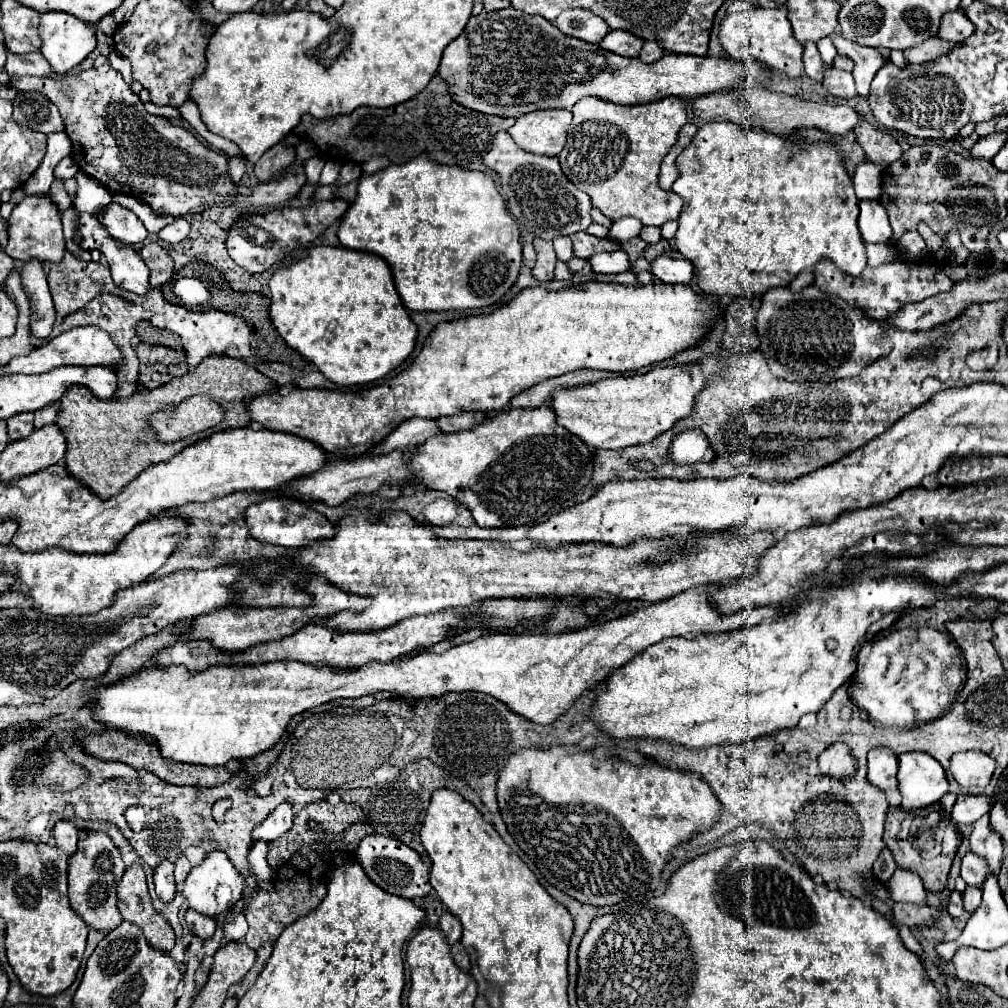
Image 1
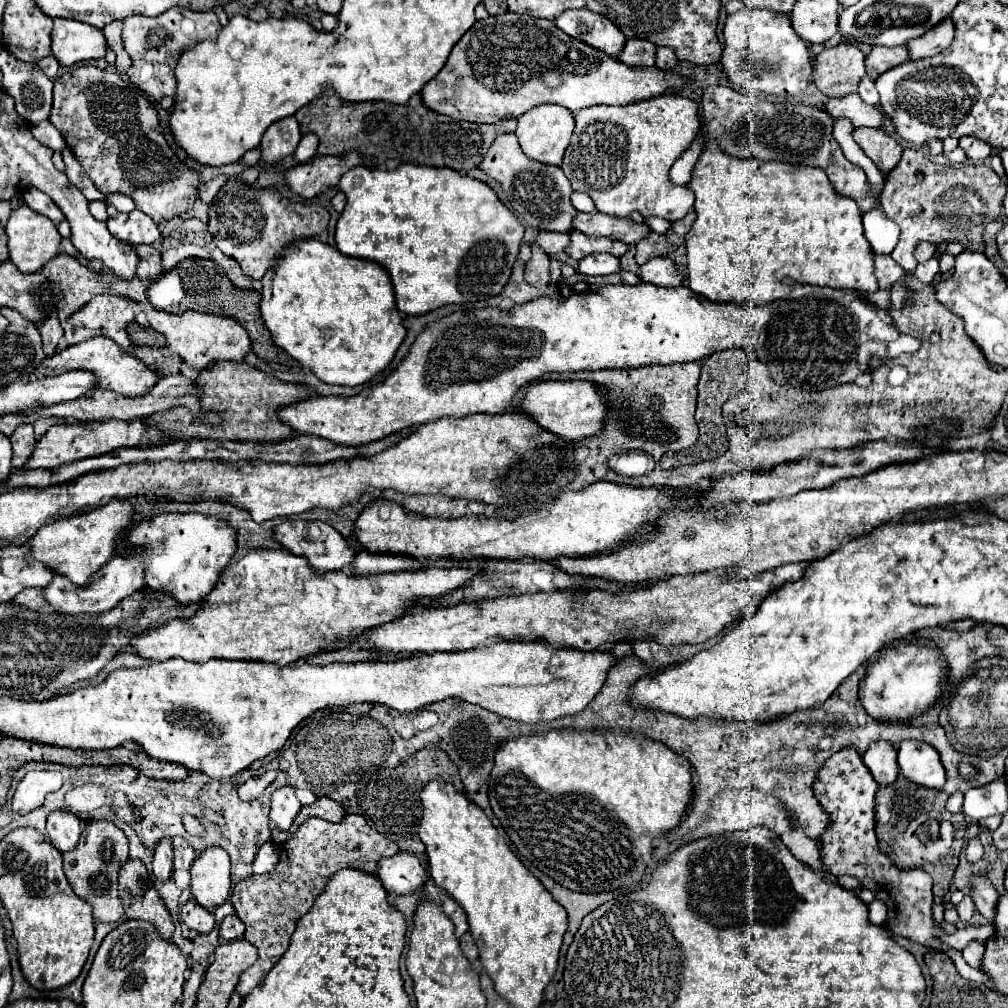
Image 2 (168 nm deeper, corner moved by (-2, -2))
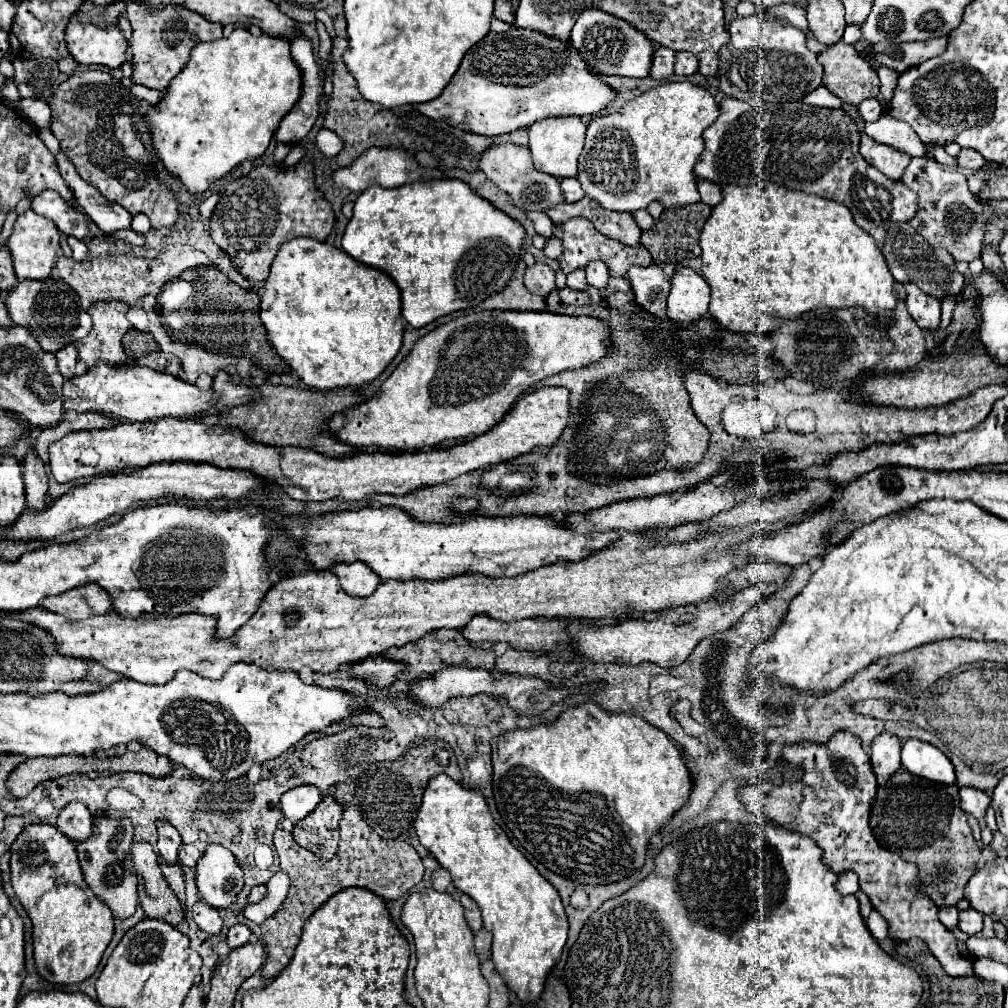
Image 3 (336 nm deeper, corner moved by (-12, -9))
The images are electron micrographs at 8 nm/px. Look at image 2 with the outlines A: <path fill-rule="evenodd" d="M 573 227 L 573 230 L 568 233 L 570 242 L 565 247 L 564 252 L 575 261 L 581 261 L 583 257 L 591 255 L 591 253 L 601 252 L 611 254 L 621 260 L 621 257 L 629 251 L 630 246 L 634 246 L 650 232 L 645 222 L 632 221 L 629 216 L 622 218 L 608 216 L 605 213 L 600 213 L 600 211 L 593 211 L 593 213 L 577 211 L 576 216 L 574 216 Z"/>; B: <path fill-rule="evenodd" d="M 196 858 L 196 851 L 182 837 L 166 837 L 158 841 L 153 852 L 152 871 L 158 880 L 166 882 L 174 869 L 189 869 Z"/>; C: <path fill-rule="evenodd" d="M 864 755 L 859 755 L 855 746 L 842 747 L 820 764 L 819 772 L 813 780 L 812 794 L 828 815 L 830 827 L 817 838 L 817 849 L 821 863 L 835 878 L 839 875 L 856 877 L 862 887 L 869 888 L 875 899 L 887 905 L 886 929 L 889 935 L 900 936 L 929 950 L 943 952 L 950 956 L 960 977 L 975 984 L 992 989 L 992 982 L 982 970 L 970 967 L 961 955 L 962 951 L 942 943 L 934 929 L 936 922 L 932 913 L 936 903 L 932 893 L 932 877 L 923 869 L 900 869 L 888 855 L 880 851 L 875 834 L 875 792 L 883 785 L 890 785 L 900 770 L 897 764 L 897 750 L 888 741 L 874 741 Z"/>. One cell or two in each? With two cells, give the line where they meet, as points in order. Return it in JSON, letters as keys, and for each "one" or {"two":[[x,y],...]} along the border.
{"A":{"two":[[574,228],[585,234],[608,236],[630,245]]},"B":{"two":[[172,838],[172,866],[174,868]]},"C":{"two":[[862,756],[862,762],[879,786]]}}

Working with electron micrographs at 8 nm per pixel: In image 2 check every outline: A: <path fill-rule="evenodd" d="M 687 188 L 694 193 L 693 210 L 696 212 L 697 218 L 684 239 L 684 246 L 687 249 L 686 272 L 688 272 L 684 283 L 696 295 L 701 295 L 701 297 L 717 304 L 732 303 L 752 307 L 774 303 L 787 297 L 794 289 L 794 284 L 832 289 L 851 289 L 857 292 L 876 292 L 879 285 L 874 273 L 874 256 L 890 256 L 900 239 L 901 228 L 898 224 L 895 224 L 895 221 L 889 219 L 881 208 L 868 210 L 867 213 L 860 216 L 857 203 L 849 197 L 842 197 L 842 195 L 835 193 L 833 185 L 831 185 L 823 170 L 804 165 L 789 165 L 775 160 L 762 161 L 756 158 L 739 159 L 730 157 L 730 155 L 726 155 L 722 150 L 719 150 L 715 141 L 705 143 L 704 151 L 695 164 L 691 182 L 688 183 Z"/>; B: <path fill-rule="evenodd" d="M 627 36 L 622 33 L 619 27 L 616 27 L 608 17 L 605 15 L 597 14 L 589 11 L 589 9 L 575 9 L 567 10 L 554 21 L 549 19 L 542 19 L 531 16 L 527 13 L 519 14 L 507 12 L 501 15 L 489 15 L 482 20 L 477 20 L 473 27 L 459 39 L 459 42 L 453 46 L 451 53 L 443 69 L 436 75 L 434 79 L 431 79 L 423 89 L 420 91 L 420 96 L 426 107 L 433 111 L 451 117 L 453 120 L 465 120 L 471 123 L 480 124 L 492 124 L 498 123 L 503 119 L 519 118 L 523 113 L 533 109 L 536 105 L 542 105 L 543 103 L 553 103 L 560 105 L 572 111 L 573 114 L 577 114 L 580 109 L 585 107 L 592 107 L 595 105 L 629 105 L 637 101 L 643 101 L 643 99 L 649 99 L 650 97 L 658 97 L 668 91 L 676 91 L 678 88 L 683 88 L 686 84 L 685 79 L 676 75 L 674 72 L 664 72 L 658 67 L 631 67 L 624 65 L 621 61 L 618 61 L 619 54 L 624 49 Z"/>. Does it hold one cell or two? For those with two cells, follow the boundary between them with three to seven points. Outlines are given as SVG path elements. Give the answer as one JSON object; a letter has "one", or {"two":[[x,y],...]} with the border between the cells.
{"A":{"two":[[862,216],[861,223],[864,238],[874,255]]},"B":{"two":[[554,21],[554,24],[567,34],[617,60]]}}

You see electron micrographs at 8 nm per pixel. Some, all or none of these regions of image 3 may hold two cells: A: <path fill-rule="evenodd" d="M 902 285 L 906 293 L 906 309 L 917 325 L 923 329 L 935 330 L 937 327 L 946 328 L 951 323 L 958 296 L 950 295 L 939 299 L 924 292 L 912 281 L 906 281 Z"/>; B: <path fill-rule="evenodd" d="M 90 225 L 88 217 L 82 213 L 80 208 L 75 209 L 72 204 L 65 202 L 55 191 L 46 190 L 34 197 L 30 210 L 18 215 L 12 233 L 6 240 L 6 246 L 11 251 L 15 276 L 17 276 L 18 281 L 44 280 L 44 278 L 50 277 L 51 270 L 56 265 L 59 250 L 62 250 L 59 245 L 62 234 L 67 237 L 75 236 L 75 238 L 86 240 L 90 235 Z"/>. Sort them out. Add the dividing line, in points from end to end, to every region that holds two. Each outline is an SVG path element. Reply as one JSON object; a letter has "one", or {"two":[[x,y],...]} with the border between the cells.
{"A":{"two":[[942,299],[940,313],[938,326]]},"B":{"two":[[30,209],[48,218],[62,233]]}}

